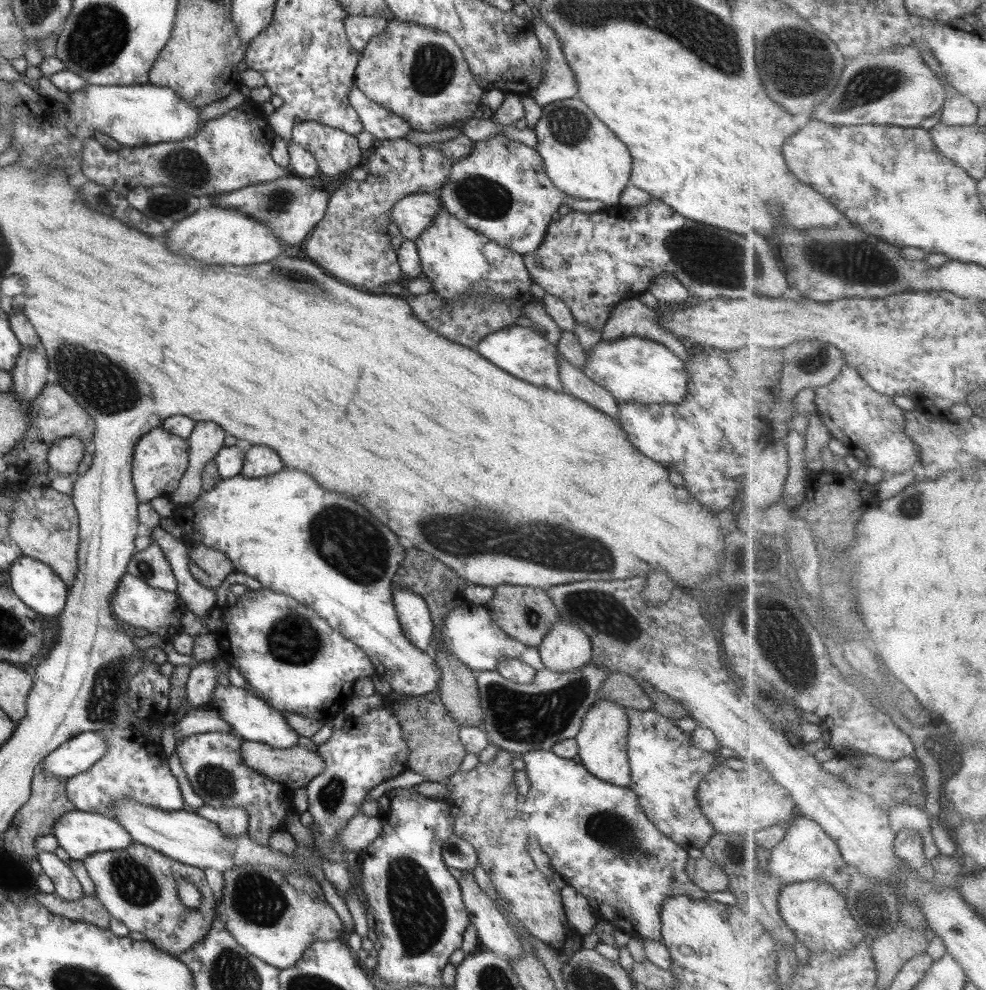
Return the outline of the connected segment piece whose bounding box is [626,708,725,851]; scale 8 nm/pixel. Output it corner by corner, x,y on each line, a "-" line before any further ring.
627,708
627,716
630,731
629,735
626,736
626,745
631,771
631,781
627,787
634,791
642,810
659,832
668,836
676,844
682,845
687,851
690,848
701,849
714,836
715,829
700,809
698,797
696,797
697,788
702,778
718,766
725,755
706,752
693,746
690,733
684,733
674,720
661,716
652,709
635,710
635,708

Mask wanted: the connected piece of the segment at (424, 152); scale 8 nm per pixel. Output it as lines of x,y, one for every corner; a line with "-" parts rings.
407,139
383,140
374,143
374,151
366,159
368,175
366,179
342,182
340,187
330,195
329,204
322,221
314,226
310,237
302,244
306,256
328,275
363,291
379,292
380,286
399,281
403,273
399,266
396,250
391,242
387,225
394,204
405,196
414,193
432,193
448,180
453,160
444,155
440,143
431,142
416,145

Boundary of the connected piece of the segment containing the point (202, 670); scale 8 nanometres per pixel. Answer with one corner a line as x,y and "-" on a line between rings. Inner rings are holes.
216,658
200,662
189,673
186,690
186,704
203,710
203,706
210,702
216,684
218,684
218,668

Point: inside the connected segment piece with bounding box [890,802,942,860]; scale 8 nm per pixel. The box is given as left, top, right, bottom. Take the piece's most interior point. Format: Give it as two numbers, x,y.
904,816

